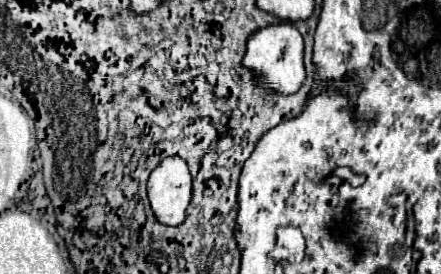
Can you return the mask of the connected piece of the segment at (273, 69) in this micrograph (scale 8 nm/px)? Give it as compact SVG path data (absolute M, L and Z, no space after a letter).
M290 23L270 25L266 29L256 31L248 39L248 49L246 49L246 55L244 55L244 65L258 75L258 85L270 87L270 89L274 89L274 91L278 91L282 95L296 93L300 89L300 85L304 83L304 79L306 79L302 35Z

